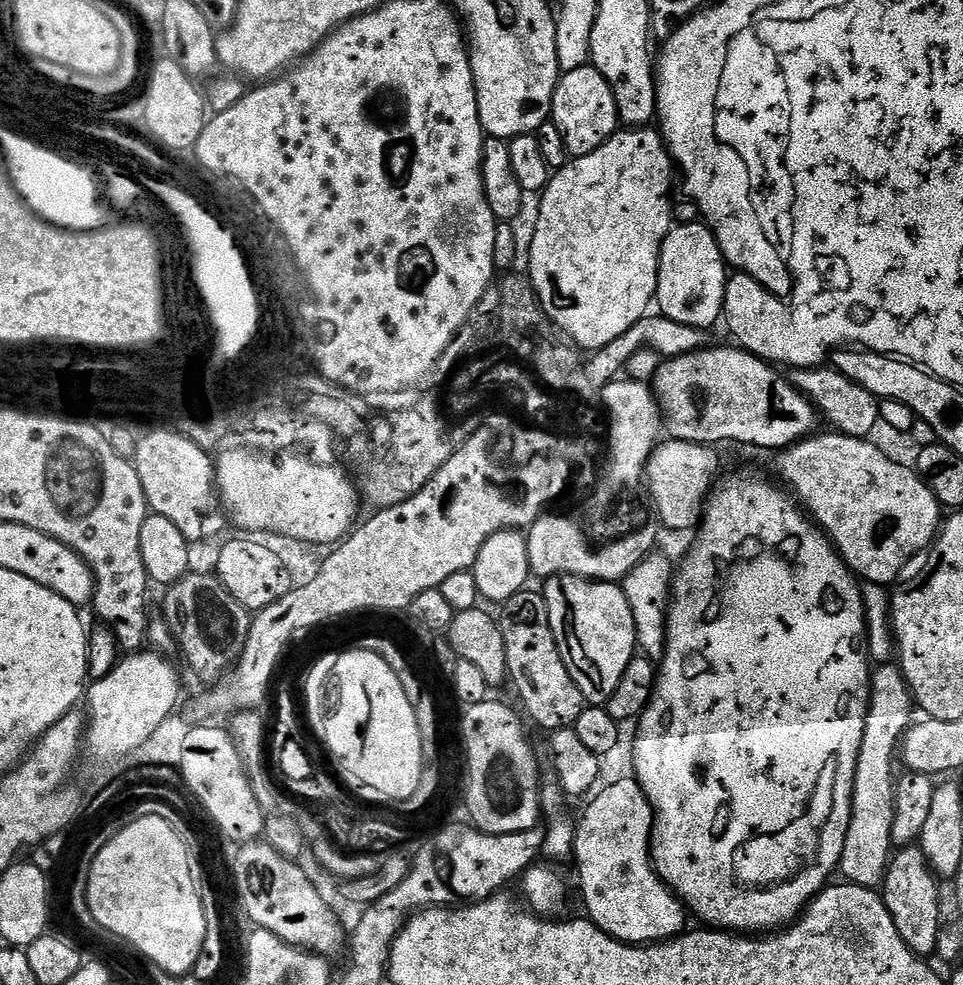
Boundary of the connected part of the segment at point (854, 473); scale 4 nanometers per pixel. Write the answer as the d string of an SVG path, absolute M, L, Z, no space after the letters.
M813 434L807 440L800 440L797 444L792 445L791 448L783 449L777 455L780 457L776 460L776 472L789 484L787 487L794 493L795 499L802 505L803 511L823 529L828 539L832 541L836 551L844 559L845 564L852 569L857 577L863 578L870 583L878 583L885 586L891 585L891 580L907 566L908 559L911 556L918 555L920 551L923 553L935 541L942 527L942 515L940 516L942 505L936 501L934 494L925 486L924 480L917 472L906 466L898 466L894 462L890 462L890 458L886 458L886 454L882 454L882 450L878 450L878 446L874 446L867 438L842 436L839 434L831 434L832 436L820 435Z

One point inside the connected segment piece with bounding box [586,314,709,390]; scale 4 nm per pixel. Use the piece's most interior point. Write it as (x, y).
(669, 339)

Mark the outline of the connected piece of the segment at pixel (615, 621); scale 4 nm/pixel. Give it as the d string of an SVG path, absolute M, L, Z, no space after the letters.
M550 576L543 584L550 630L554 630L562 662L566 662L570 678L574 678L574 686L582 690L589 705L607 705L622 674L626 674L626 666L638 652L634 617L623 587L619 583L583 580L580 576Z

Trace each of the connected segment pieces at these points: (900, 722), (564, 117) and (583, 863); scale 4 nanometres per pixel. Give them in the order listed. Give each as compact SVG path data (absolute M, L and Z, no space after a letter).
M889 662L873 667L870 675L872 678L872 693L868 699L866 730L862 734L862 746L860 747L858 766L856 767L856 781L852 791L850 830L846 834L846 846L842 846L842 858L840 859L838 872L839 875L844 875L841 877L847 883L860 884L863 888L875 889L877 886L883 885L884 873L888 869L889 859L894 852L892 827L894 826L896 794L894 791L894 775L892 776L892 756L894 760L904 733L908 731L913 723L912 708L914 712L914 701L904 674L895 663Z
M591 66L563 73L554 90L550 120L558 126L569 157L585 156L598 150L598 146L602 146L618 131L620 124L618 106L614 102L614 90L610 90L610 82L606 82L600 71Z
M635 779L616 780L613 784L606 784L587 801L589 804L580 816L580 824L578 820L575 825L574 861L576 860L576 872L580 875L580 892L588 907L587 919L621 944L647 946L661 940L670 940L685 931L684 923L690 920L690 916L683 900L676 897L675 892L661 880L656 867L652 865L654 813L650 802L645 800L644 792Z

